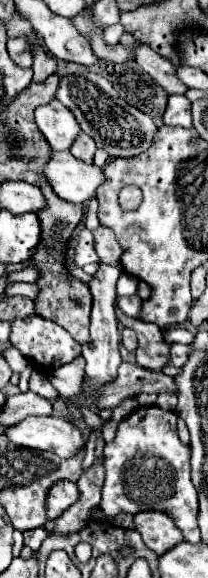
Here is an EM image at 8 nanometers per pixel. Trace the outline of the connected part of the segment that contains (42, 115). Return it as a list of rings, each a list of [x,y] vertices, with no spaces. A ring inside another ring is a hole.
[[[51,100],[35,110],[35,122],[53,150],[69,150],[77,132],[81,132],[75,116],[59,100]]]

